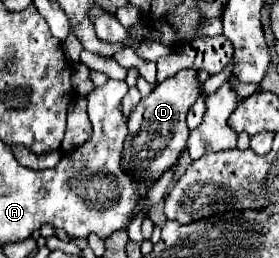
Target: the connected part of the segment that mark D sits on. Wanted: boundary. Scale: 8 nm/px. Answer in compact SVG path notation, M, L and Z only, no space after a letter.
M181 70L175 76L157 84L157 88L147 98L143 98L127 118L129 134L125 140L121 166L137 174L139 178L149 180L157 180L169 166L173 166L187 146L189 128L185 116L199 98L199 94L199 70Z

